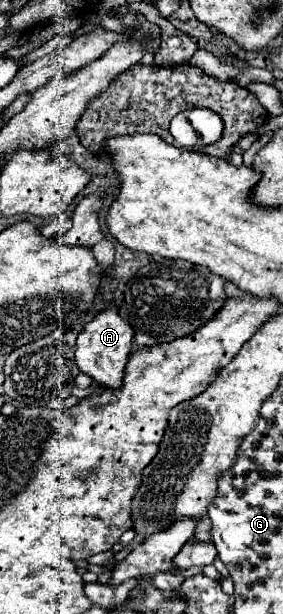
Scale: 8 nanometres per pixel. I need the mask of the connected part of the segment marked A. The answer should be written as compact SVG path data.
M111 305L103 313L99 313L77 337L77 351L75 361L81 373L89 375L99 387L103 389L119 389L123 383L123 371L127 359L133 351L133 329L131 325L119 315L117 307Z

